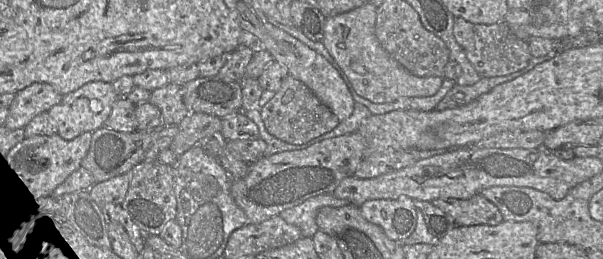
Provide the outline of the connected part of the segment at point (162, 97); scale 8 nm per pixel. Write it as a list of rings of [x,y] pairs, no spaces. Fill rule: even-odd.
[[[168,83],[150,92],[149,102],[161,111],[161,127],[178,126],[189,114],[184,104],[183,85]]]

